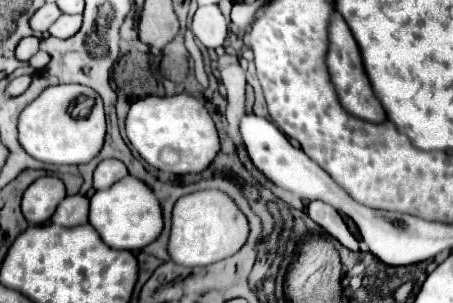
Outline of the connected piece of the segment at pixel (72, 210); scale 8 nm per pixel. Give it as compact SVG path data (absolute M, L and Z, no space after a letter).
M80 194L66 196L58 204L58 208L52 216L52 222L58 226L66 226L66 228L86 224L88 222L88 198L80 196Z

